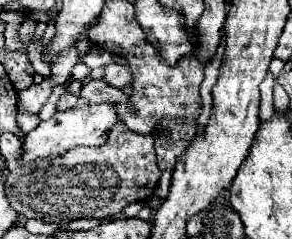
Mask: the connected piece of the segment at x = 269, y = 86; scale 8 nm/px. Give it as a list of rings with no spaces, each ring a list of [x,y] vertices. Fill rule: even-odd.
[[[269,72],[267,78],[261,84],[261,108],[259,108],[259,120],[267,120],[273,114],[273,74]]]

